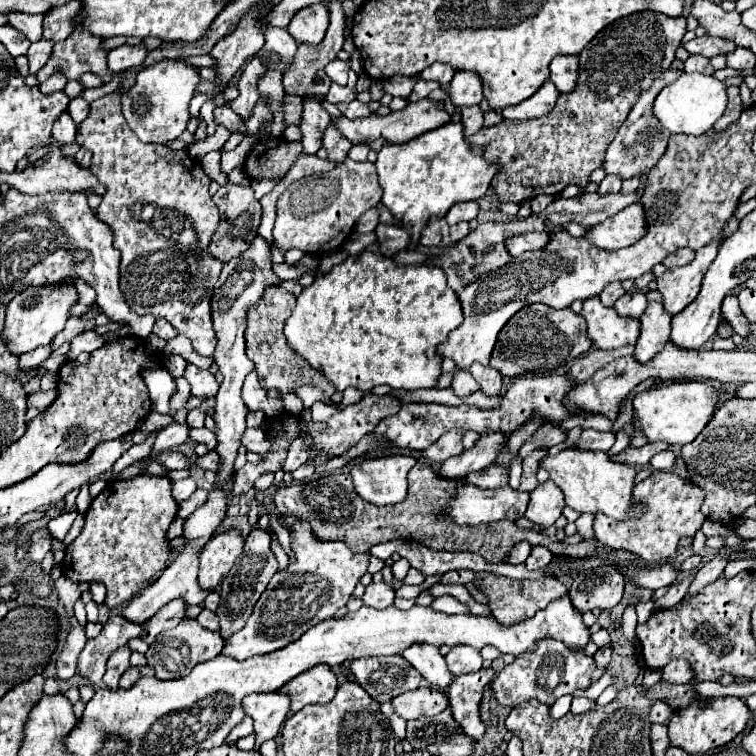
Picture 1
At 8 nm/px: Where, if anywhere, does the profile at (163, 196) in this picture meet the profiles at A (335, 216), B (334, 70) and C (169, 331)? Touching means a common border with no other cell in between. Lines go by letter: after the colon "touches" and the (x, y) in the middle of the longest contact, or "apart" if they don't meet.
A: apart
B: apart
C: touches (169, 322)

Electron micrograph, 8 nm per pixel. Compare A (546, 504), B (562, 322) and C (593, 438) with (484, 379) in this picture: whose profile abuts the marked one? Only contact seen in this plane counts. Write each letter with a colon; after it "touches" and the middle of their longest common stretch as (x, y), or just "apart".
A: apart
B: touches (497, 371)
C: apart

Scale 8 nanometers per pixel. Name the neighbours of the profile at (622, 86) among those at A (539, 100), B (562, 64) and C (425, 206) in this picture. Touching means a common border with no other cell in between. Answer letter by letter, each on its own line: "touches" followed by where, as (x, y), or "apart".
A: touches (536, 117)
B: touches (577, 78)
C: touches (485, 158)

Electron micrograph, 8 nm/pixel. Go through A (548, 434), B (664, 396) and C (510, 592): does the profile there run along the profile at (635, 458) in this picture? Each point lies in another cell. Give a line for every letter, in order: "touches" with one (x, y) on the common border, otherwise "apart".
A: apart
B: touches (659, 440)
C: apart

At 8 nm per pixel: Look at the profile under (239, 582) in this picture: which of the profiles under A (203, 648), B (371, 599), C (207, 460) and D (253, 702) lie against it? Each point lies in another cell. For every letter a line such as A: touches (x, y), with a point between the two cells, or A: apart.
A: touches (220, 636)
B: apart
C: apart
D: apart

